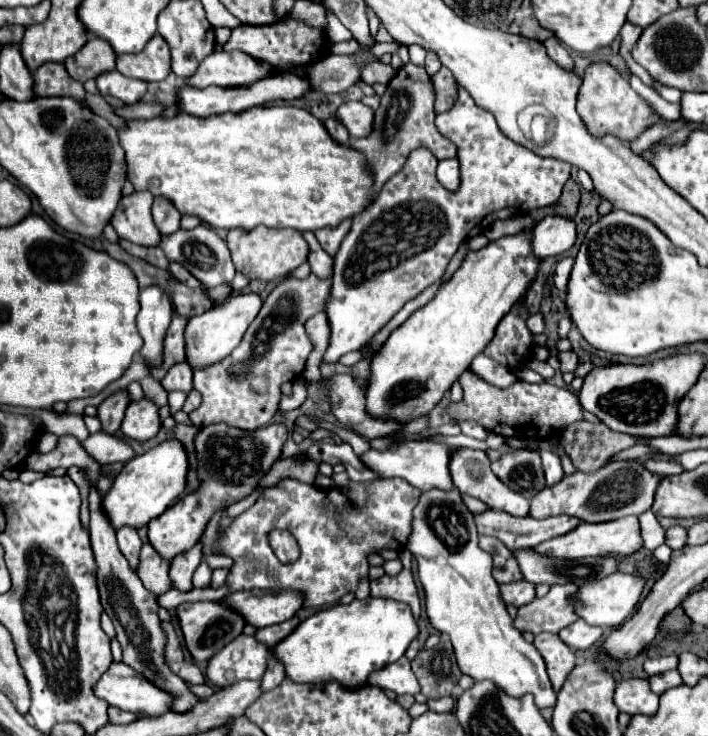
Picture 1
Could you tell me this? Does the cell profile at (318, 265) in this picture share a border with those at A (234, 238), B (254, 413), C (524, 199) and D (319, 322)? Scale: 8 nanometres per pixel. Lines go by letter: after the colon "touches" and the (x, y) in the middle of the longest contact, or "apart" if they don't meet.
A: touches (306, 245)
B: touches (320, 277)
C: touches (333, 266)
D: apart

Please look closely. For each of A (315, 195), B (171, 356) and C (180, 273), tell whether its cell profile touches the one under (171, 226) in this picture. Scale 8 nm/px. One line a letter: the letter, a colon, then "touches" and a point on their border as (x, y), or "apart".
A: touches (170, 203)
B: apart
C: apart

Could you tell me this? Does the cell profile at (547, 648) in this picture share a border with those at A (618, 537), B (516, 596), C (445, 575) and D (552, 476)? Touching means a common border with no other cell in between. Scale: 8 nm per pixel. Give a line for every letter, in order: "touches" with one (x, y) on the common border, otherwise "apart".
A: apart
B: apart
C: touches (545, 667)
D: apart

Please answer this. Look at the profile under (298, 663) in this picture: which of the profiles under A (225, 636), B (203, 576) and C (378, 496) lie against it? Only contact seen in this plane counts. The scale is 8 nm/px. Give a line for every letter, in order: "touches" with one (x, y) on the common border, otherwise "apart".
A: apart
B: apart
C: touches (329, 605)

